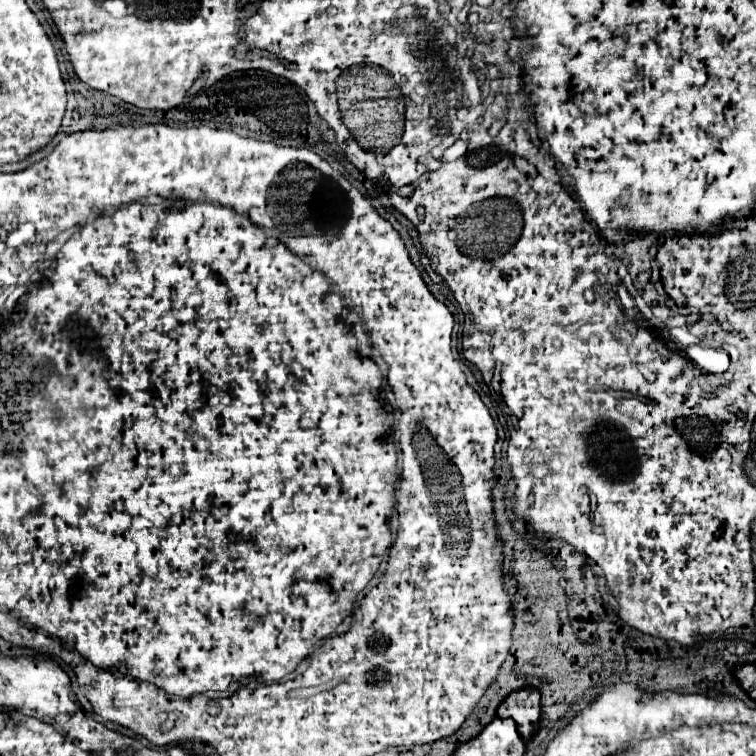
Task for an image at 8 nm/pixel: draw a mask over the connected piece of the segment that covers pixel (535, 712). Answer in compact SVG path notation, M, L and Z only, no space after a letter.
M531 686L519 688L499 704L497 716L513 718L521 738L529 738L539 728L539 714L541 714L539 698L541 694L537 688L531 688Z

